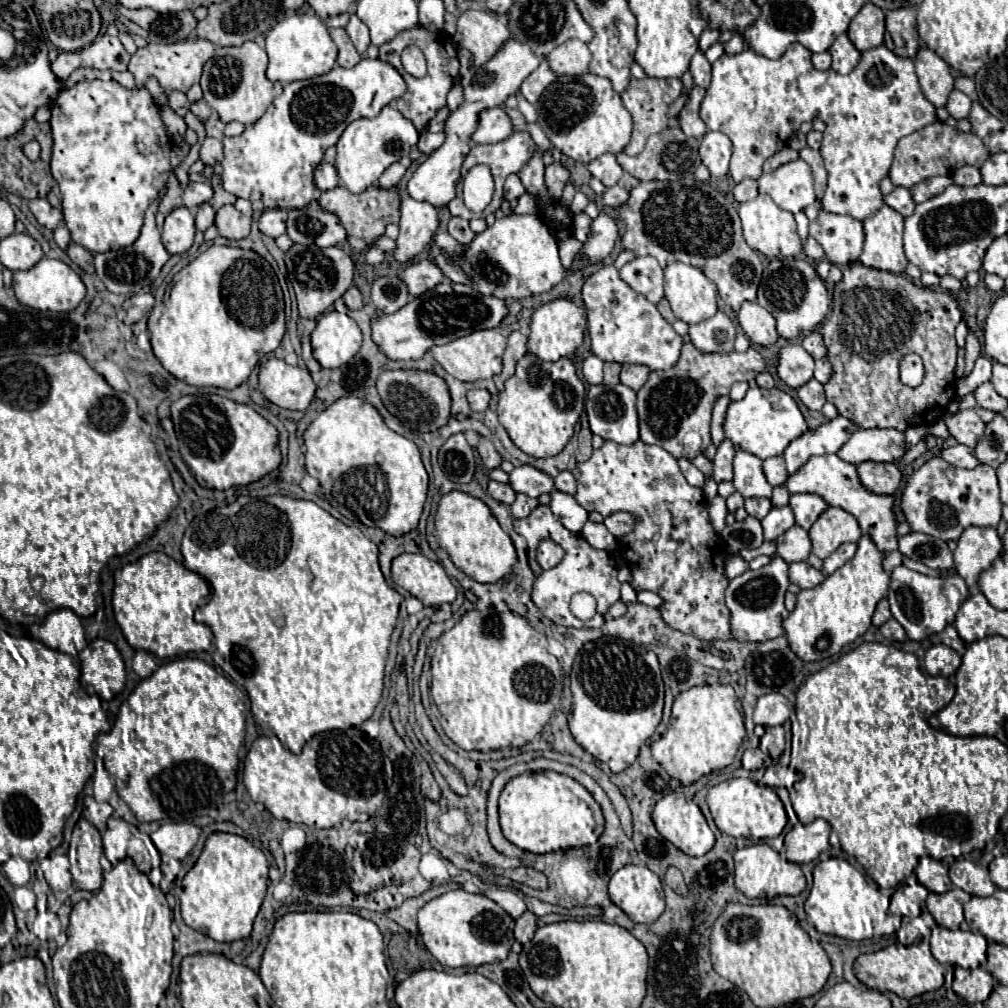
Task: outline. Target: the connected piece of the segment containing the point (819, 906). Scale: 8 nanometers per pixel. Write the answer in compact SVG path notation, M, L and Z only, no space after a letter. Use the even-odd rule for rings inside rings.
M825 858L813 870L813 888L805 902L807 922L823 934L841 936L847 940L865 940L895 933L901 926L901 917L889 912L890 898L879 892L855 866L841 858Z

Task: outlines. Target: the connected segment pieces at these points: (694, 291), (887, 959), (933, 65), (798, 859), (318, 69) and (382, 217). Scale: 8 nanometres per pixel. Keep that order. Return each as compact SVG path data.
M671 264L665 268L665 298L677 320L697 324L717 312L717 288L699 268Z
M929 940L919 942L915 946L887 946L873 954L861 954L853 966L855 976L869 988L879 992L895 992L901 998L913 998L925 992L933 992L943 986L945 968L935 960L929 950Z
M923 44L915 56L915 68L917 68L919 84L921 84L925 98L935 108L947 106L949 94L955 88L953 86L955 80L951 76L949 64L941 60L941 56L937 56L933 50L929 50L927 44Z
M815 820L811 824L797 824L785 836L785 854L789 862L807 864L819 858L821 852L829 850L831 826L825 820Z
M293 14L277 22L271 28L271 32L265 36L265 40L267 40L267 54L269 54L269 66L267 66L269 80L277 80L281 84L307 80L329 72L337 64L337 46L333 44L329 30L325 28L319 16Z
M337 186L333 190L321 192L319 204L323 210L333 212L341 220L341 224L347 230L347 242L357 250L365 250L373 246L373 242L385 234L385 226L389 222L399 220L399 198L395 188L383 190L379 186L371 186L361 194L353 194L345 186Z

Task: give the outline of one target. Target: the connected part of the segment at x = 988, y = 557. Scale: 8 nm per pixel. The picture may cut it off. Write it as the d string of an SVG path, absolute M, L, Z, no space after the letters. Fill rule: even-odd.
M967 528L957 540L955 568L959 576L967 582L969 588L977 588L977 576L991 568L993 562L1001 556L1003 544L995 528Z

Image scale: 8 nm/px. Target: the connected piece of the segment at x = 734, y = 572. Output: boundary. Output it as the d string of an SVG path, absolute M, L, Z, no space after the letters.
M733 554L733 556L729 558L727 566L725 566L725 574L727 574L729 578L735 578L735 576L739 576L739 574L745 572L745 570L747 570L747 562L745 562L739 554Z

